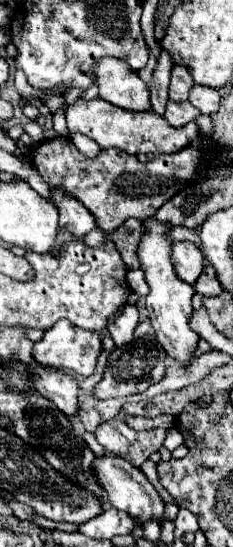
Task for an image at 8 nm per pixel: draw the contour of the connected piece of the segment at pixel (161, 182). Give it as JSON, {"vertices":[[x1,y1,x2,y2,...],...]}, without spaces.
{"vertices":[[51,139,35,147,33,165,49,187,65,187,69,195,79,199,95,217,101,231,111,233,121,227,129,217,149,219,173,195,185,189,191,181,199,179,201,155,207,151,203,145,189,145,179,153,163,153,147,163,127,155,119,149,103,149,97,157,85,157,71,139]]}

